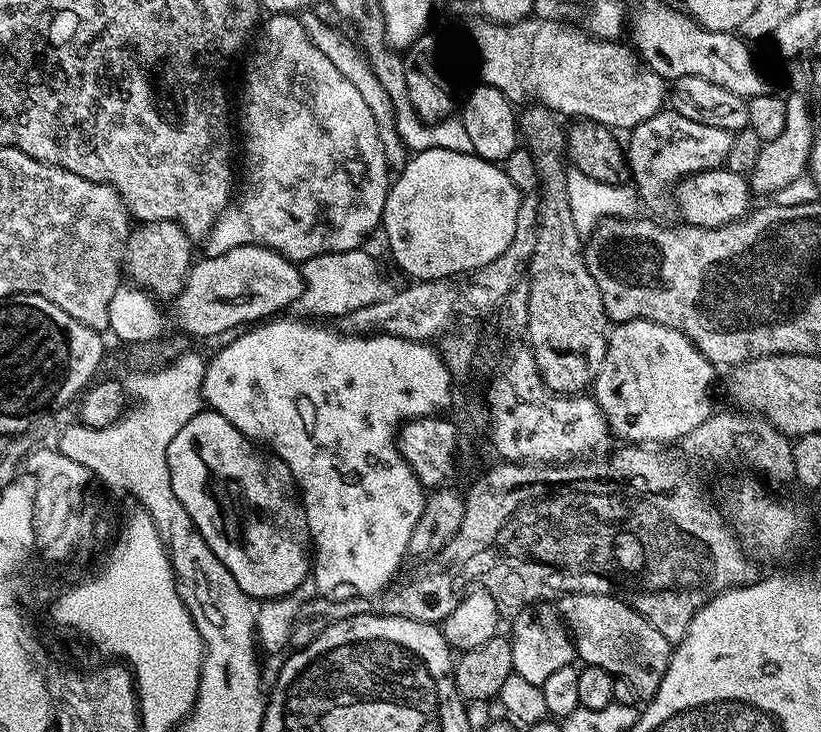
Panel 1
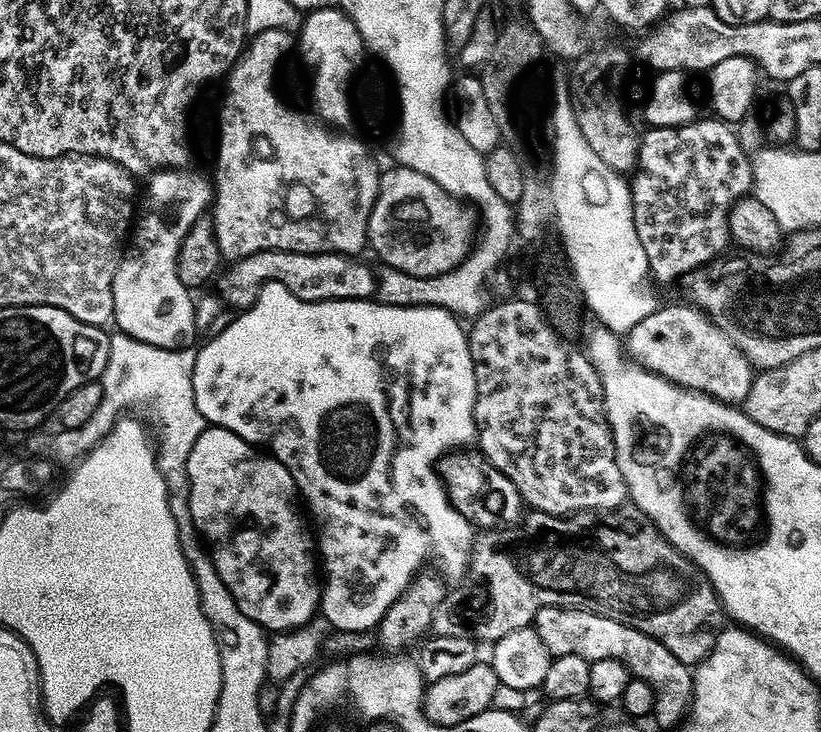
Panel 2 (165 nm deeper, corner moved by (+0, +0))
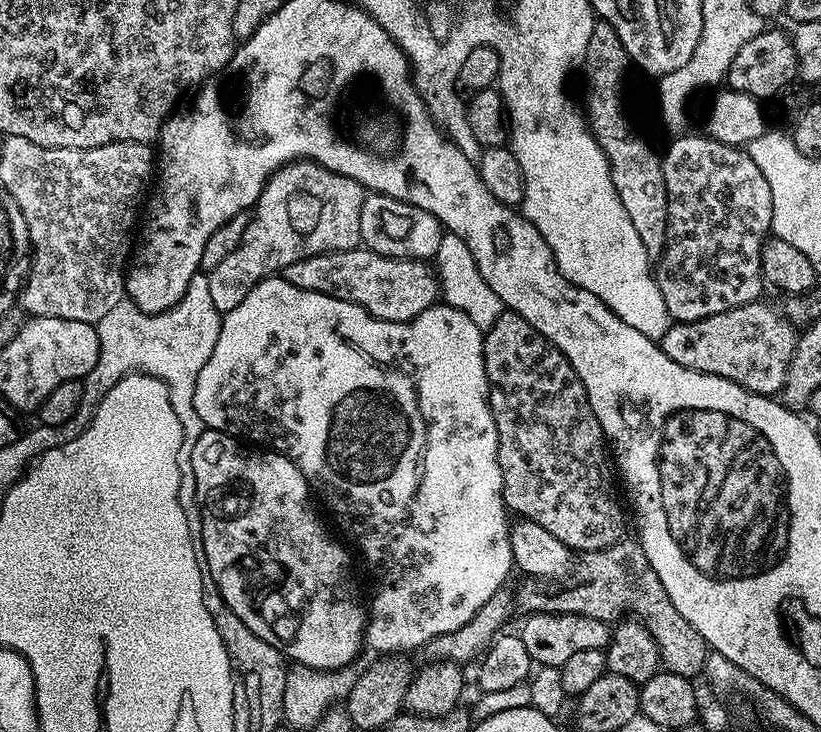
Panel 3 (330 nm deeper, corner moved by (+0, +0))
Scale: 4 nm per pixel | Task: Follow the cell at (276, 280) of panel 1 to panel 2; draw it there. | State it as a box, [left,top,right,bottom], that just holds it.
[218,250,378,310]

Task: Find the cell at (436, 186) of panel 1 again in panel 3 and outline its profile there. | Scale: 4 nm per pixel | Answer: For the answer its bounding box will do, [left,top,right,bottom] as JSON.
[360,194,442,261]

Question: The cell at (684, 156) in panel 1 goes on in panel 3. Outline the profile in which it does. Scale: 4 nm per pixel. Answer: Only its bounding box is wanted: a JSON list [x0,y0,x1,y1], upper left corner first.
[654,134,772,324]

